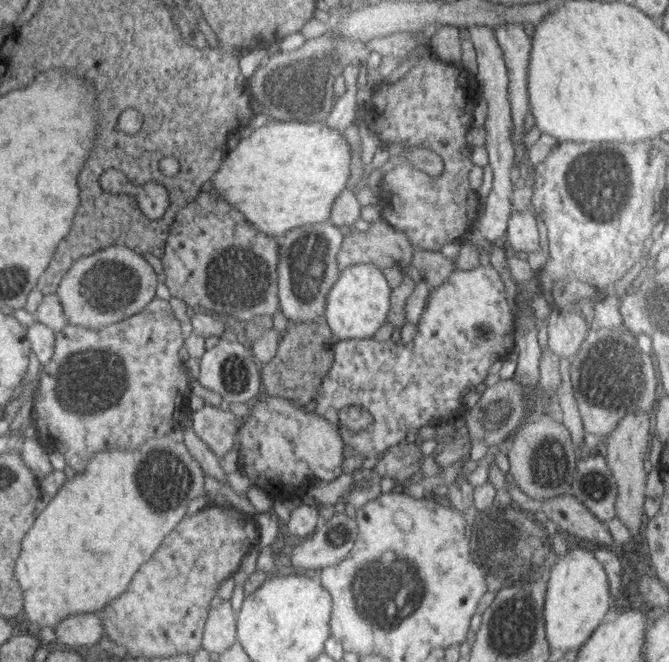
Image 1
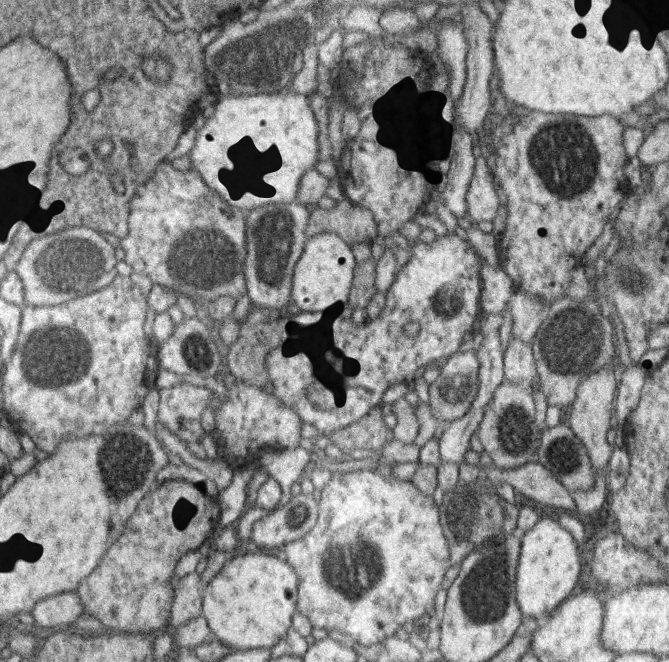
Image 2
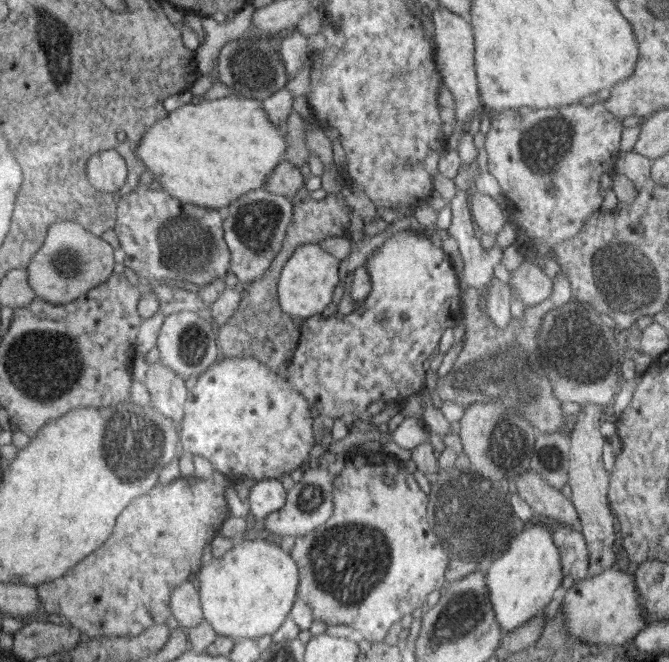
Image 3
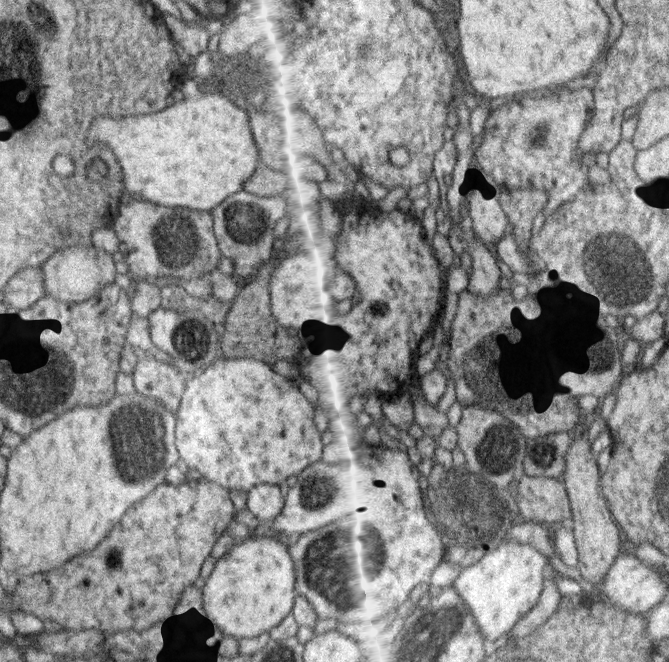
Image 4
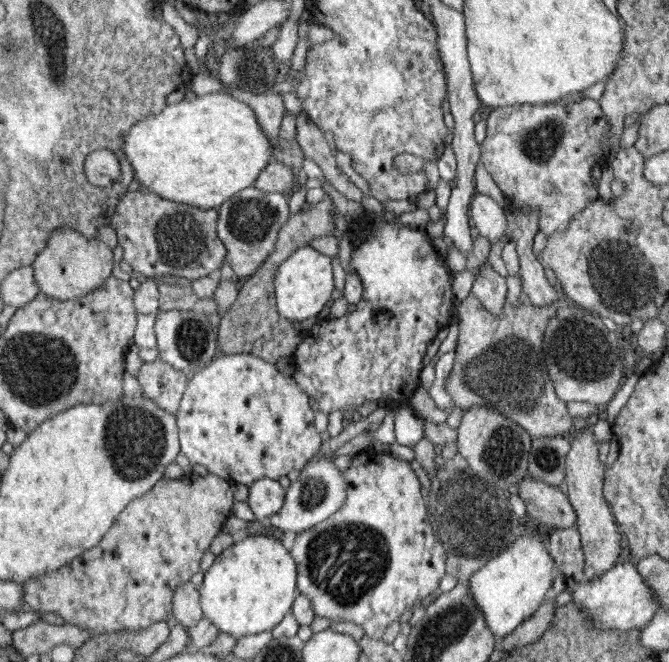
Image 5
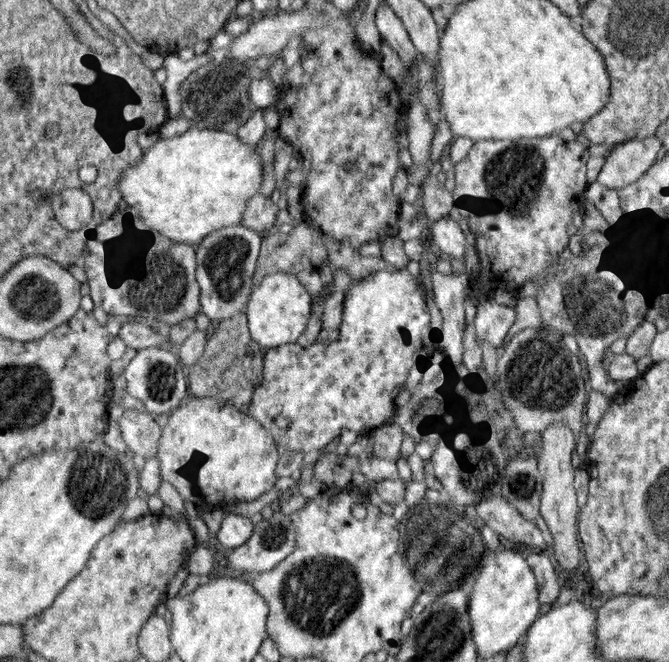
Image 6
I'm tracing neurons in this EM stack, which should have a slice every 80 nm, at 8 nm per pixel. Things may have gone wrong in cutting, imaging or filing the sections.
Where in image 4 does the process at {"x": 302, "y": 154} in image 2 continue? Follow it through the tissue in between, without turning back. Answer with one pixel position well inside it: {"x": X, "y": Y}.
{"x": 195, "y": 155}

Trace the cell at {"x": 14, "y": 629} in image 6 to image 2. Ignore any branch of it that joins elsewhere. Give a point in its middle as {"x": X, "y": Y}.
{"x": 65, "y": 609}

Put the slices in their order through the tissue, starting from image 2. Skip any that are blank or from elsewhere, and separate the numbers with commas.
2, 1, 6, 3, 5, 4

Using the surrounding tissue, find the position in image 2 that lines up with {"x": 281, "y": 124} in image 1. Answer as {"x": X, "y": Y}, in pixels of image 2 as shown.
{"x": 239, "y": 99}

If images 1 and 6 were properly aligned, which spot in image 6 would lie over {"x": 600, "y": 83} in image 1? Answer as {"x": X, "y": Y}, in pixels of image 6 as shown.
{"x": 519, "y": 82}

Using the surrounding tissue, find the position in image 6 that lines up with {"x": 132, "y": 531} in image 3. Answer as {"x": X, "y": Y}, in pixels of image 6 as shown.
{"x": 101, "y": 566}

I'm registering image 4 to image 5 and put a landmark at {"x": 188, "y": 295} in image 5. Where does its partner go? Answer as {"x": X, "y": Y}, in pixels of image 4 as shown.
{"x": 189, "y": 301}

